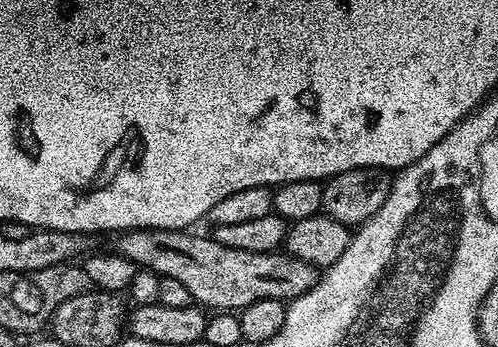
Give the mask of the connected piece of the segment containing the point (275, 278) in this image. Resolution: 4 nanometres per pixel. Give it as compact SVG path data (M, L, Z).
M188 230L183 231L127 231L116 236L117 247L115 247L116 254L127 257L132 263L136 263L138 268L153 271L154 274L160 277L175 277L175 281L180 281L181 284L187 285L187 293L191 293L193 303L200 305L205 309L212 309L217 313L237 313L241 308L251 305L255 301L260 299L284 299L286 301L292 301L300 297L303 293L307 293L317 283L319 278L318 268L313 267L307 261L299 261L293 258L288 253L274 253L271 251L264 251L263 253L251 253L247 249L227 249L227 245L219 245L208 234L205 235L189 235Z

